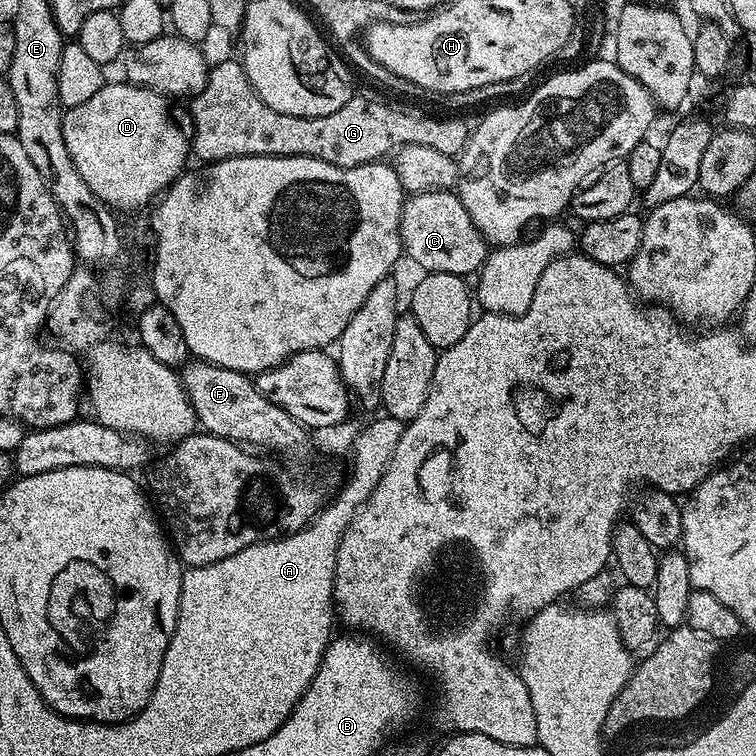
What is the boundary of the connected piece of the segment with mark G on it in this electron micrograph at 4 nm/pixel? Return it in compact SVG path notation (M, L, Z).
M236 58L224 60L221 64L213 63L208 70L206 86L198 96L191 97L190 104L190 148L195 155L197 152L204 162L215 162L235 156L309 156L322 162L330 162L339 168L353 168L379 161L383 152L392 154L408 144L434 146L434 150L442 150L442 154L456 158L468 145L470 135L469 125L464 125L460 120L439 120L438 117L427 116L424 112L407 112L406 109L395 108L384 100L371 100L370 97L360 94L353 95L352 99L346 102L346 106L342 106L342 110L334 110L334 114L318 118L278 114L278 110L270 110L266 102L256 97L256 92L244 73L244 65Z

